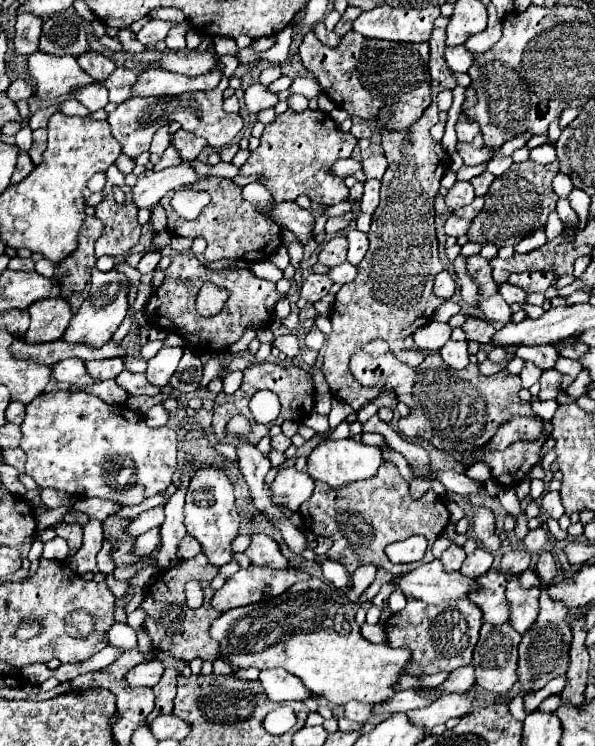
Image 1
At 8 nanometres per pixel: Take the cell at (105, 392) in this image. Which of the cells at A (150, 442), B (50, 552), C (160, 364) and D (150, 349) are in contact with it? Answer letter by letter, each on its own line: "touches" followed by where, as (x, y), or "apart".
A: touches (96, 395)
B: apart
C: apart
D: apart

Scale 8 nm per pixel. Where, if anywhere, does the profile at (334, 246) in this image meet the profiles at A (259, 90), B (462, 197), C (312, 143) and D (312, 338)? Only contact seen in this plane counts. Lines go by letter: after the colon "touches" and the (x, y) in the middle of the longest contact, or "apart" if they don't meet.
A: apart
B: apart
C: apart
D: apart

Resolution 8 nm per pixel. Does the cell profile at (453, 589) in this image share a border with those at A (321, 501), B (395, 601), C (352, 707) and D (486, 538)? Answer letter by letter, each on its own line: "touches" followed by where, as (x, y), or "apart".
A: touches (418, 566)
B: touches (401, 592)
C: apart
D: apart

